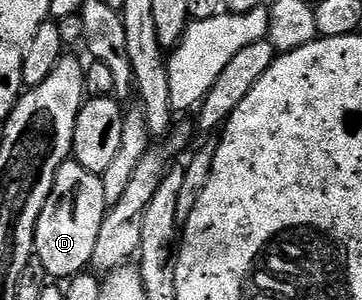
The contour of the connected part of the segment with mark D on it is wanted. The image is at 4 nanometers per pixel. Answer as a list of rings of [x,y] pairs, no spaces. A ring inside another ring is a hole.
[[[74,159],[63,161],[35,228],[34,256],[41,259],[48,278],[70,279],[90,266],[93,247],[97,247],[97,235],[101,235],[101,223],[107,218],[108,208],[109,195],[102,176],[81,167]]]

